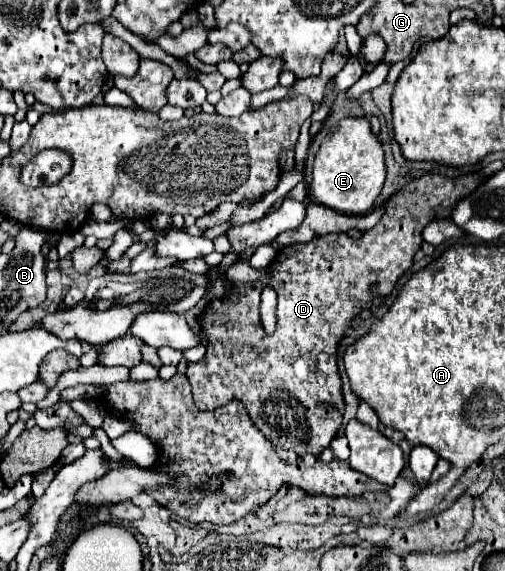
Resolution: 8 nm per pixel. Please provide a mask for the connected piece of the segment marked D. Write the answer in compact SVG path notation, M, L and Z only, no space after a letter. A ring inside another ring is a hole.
M425 174L413 182L409 182L407 186L403 186L399 192L395 192L387 204L387 210L383 214L383 218L379 220L379 224L375 224L371 230L363 232L363 236L359 240L351 240L347 238L347 234L329 234L325 238L313 238L313 242L305 242L305 244L293 244L293 246L283 246L281 250L277 250L277 256L275 260L265 268L265 270L253 270L253 266L249 266L249 262L233 262L227 270L227 280L231 284L229 292L225 298L219 298L219 300L211 300L207 304L207 308L201 312L199 316L199 326L201 330L205 332L207 336L207 352L205 356L197 362L197 364L187 364L187 378L193 386L193 402L197 404L199 410L215 410L217 406L223 406L227 404L231 398L237 398L245 404L247 412L249 412L249 418L253 420L253 424L267 436L267 440L273 444L273 446L283 446L285 450L293 450L299 458L303 458L305 454L313 454L313 456L319 456L325 448L329 448L331 440L337 436L337 430L341 426L341 416L343 416L343 410L345 410L345 402L343 402L343 396L341 396L341 378L339 378L339 370L337 370L337 344L339 340L343 338L343 332L345 328L349 326L349 320L359 314L363 308L371 308L371 306L377 306L381 304L381 300L393 290L397 278L411 268L413 264L413 254L419 250L423 238L421 238L421 232L423 228L437 220L437 212L439 212L439 218L449 218L451 214L451 208L463 198L467 196L469 192L473 192L477 188L477 184L481 182L481 178L477 178L475 174L465 174L465 176L457 176L455 180L453 178L447 178L447 176L441 176L441 174ZM269 284L273 286L273 290L277 292L277 298L279 298L279 304L277 304L277 328L273 334L267 334L263 324L261 324L261 316L259 316L259 304L261 304L261 288Z

